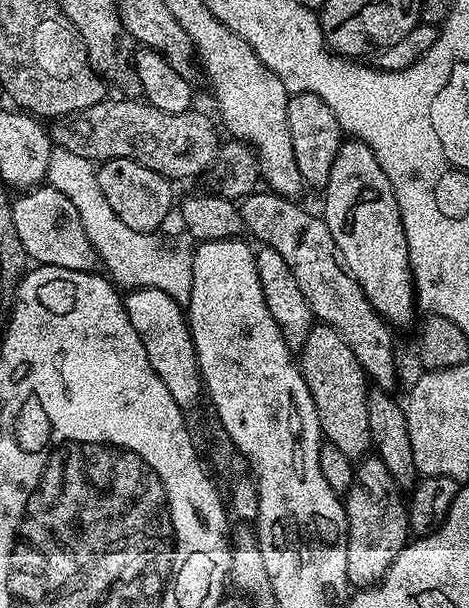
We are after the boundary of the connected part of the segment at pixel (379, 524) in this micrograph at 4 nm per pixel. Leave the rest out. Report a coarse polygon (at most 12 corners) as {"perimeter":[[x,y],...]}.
{"perimeter":[[376,454],[344,493],[347,578],[371,588],[411,540],[403,490]]}

